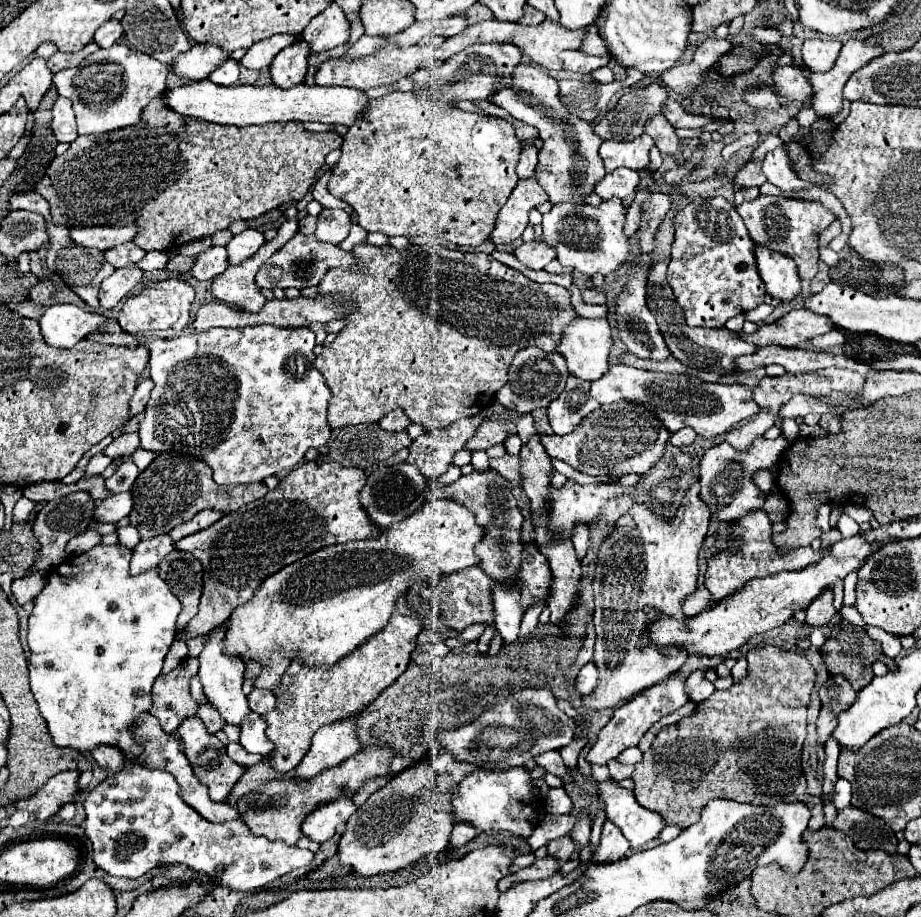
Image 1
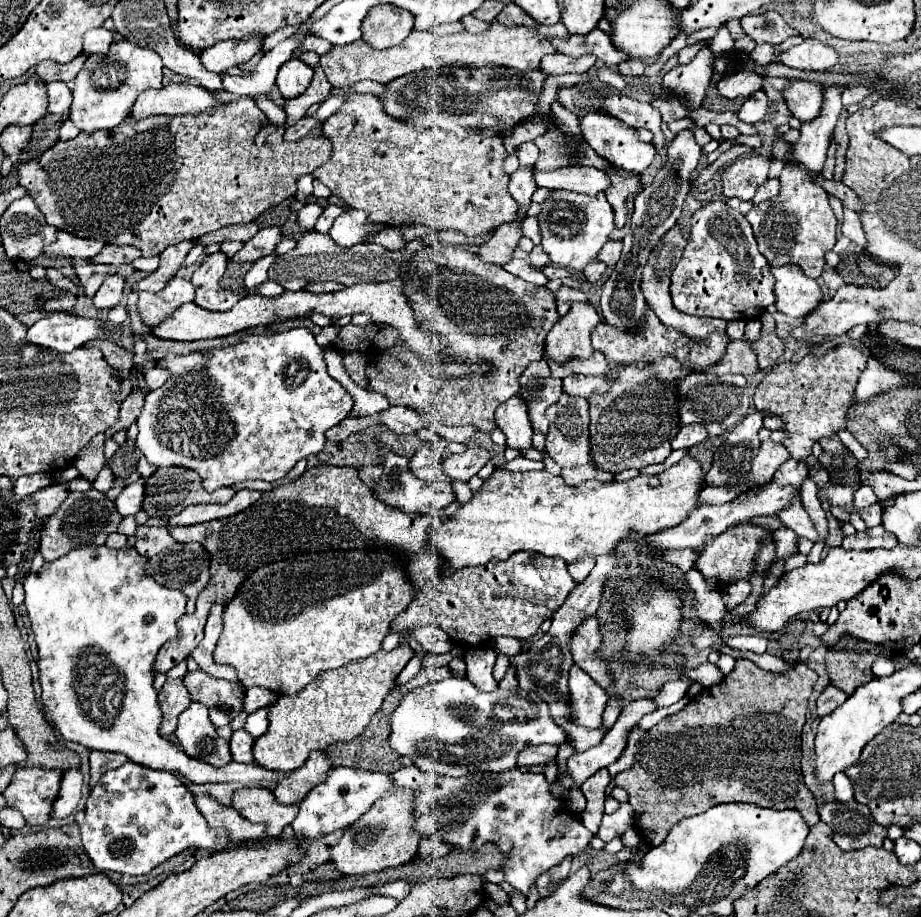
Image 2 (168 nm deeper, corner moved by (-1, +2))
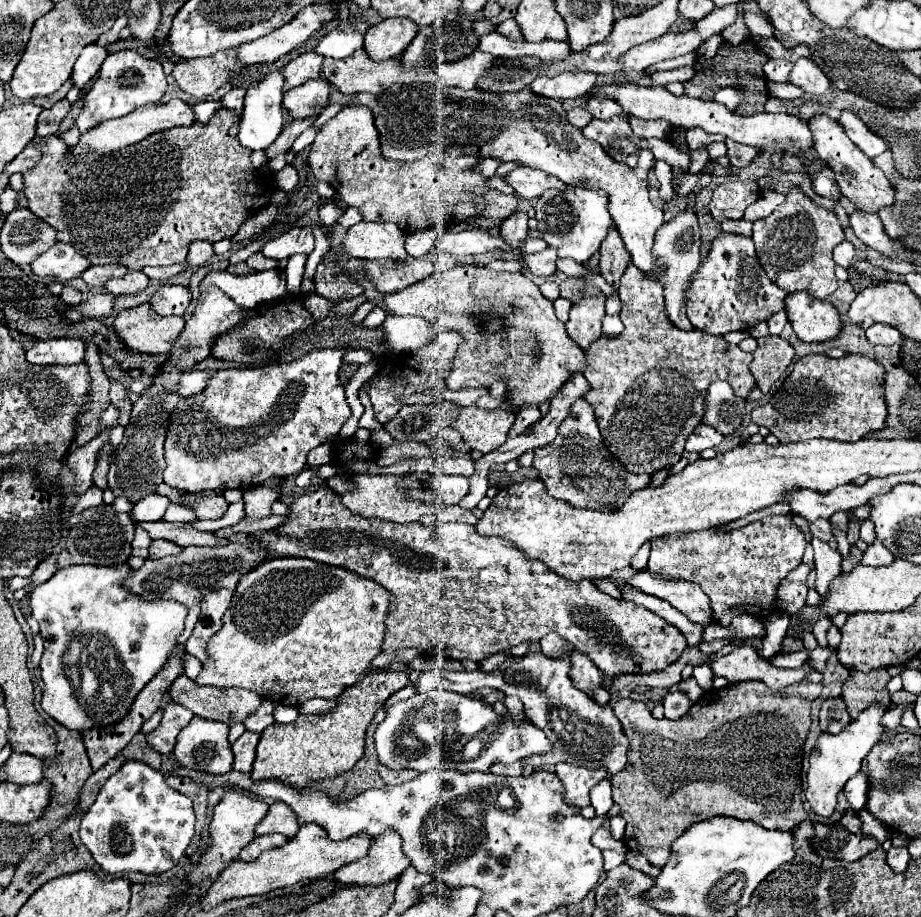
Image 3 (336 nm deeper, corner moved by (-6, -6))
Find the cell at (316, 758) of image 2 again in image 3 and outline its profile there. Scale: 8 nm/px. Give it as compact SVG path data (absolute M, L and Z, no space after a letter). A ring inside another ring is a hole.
M274 802L268 810L268 816L264 816L264 820L256 826L256 836L280 832L286 838L294 838L298 834L298 828L300 826L292 808L284 802Z

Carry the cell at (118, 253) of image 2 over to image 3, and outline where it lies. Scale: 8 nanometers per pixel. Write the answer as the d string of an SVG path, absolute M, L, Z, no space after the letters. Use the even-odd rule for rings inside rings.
M104 264L104 266L90 266L82 274L82 280L90 286L104 286L106 280L124 278L126 274L128 274L128 268L122 264Z

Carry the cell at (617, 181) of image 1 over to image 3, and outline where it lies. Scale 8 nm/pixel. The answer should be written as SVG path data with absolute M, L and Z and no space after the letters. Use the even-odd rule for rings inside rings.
M520 166L512 170L510 174L506 174L506 180L520 198L540 198L550 188L568 190L568 184L564 184L560 178L528 166Z

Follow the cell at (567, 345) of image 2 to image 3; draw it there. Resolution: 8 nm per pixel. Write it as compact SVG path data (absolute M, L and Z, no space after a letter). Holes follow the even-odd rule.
M582 298L570 310L570 320L566 322L568 336L582 348L588 350L592 340L602 334L604 318L604 298Z

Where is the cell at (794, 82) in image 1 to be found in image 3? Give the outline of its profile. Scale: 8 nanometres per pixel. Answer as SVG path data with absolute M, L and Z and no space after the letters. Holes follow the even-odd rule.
M814 114L808 120L808 126L814 136L814 152L818 154L820 160L824 160L836 174L836 182L840 192L856 204L858 210L866 212L878 212L882 206L890 206L894 202L894 190L888 178L884 176L882 170L878 170L872 160L846 136L844 128L840 126L838 120L832 120L826 114Z

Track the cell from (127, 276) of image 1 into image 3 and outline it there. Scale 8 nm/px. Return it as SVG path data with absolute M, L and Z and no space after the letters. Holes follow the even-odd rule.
M96 294L96 296L90 296L88 300L84 300L82 304L78 304L76 310L84 318L106 318L106 316L112 316L114 302L116 302L114 294Z

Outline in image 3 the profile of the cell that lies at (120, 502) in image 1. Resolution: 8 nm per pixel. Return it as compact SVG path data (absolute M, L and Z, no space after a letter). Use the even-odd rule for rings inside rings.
M148 494L142 496L138 502L132 504L130 518L134 522L150 522L150 520L160 520L168 508L170 500L160 494Z

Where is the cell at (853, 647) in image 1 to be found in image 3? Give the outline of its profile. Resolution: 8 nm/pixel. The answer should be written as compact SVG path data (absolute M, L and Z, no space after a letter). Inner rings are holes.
M876 668L872 672L850 670L850 676L842 686L842 700L846 702L850 716L856 718L866 704L890 702L890 694L886 690L890 678L892 676L884 668Z

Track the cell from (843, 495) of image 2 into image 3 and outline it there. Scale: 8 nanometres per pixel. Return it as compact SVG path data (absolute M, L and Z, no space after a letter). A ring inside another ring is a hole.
M850 516L850 521L858 522L858 526L860 526L860 538L864 538L866 544L870 544L872 538L876 538L876 534L874 534L874 522L872 520L868 520L868 518L860 520L860 518Z

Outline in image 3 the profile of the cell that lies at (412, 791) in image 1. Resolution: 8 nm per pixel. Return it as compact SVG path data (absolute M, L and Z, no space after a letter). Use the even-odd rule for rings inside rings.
M386 830L372 838L368 854L360 860L348 862L334 872L334 878L342 884L380 886L398 878L410 866L408 856L402 852L400 834Z

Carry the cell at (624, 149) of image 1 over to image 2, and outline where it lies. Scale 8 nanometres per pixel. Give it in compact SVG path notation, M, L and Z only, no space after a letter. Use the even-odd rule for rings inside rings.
M595 112L595 114L587 114L581 118L581 132L585 142L599 154L605 156L605 160L609 160L613 166L625 170L625 172L643 172L645 168L651 166L653 158L655 158L655 148L653 144L645 144L637 138L637 130L623 124L621 120L615 120L609 114L603 112Z

